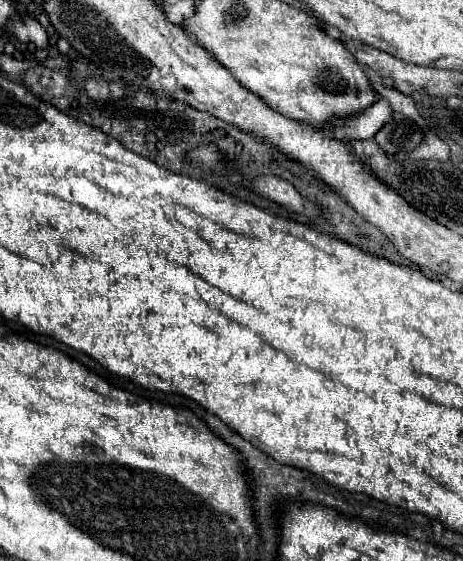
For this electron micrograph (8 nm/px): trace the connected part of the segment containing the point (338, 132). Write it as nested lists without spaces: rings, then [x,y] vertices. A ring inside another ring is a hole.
[[[378,99],[372,107],[368,107],[360,115],[356,115],[352,119],[336,121],[334,137],[338,137],[338,139],[346,139],[346,137],[372,139],[376,135],[376,131],[380,131],[390,121],[390,115],[394,115],[390,103],[386,99]]]

